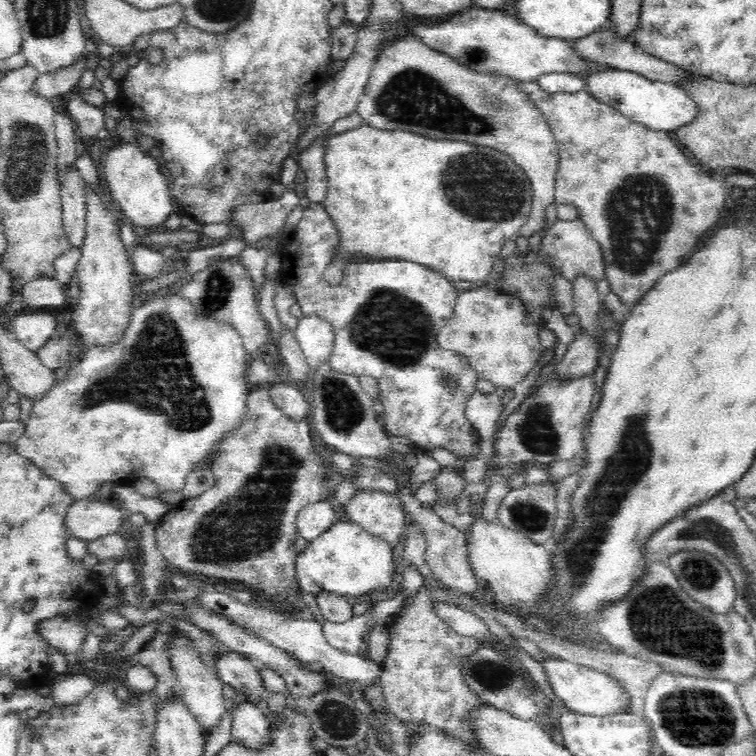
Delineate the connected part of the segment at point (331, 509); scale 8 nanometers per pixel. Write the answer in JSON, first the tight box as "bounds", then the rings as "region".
{"bounds":[296,500,339,546],"region":[[[332,500],[320,501],[305,506],[296,518],[296,533],[306,542],[306,546],[315,538],[318,538],[325,530],[328,530],[339,518],[337,506]]]}

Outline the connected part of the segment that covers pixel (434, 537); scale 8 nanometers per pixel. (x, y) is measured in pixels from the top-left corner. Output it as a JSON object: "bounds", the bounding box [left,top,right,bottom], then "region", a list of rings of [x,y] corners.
{"bounds":[396,484,478,597],"region":[[[400,484],[396,495],[403,502],[405,512],[413,516],[417,527],[424,532],[427,538],[425,559],[436,578],[441,580],[452,592],[470,597],[474,596],[478,583],[474,569],[469,561],[469,552],[464,532],[450,524],[446,524],[440,516],[436,515],[436,511],[432,510],[432,508],[426,508],[415,497],[410,485]]]}

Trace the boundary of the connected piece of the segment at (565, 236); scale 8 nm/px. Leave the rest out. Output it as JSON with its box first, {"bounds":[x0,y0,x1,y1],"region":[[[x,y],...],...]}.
{"bounds":[541,219,605,284],"region":[[[580,219],[562,220],[556,222],[544,230],[541,239],[541,252],[557,268],[561,275],[571,284],[579,277],[586,276],[590,281],[598,283],[605,278],[605,264],[602,249],[591,237],[590,231]]]}

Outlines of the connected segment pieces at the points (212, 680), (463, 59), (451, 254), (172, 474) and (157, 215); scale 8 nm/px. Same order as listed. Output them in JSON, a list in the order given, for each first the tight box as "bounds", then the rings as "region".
[{"bounds":[169,631,229,735],"region":[[[178,631],[175,632],[175,641],[169,648],[171,652],[171,664],[177,674],[177,690],[181,692],[183,703],[188,710],[196,717],[198,724],[207,735],[212,729],[218,727],[222,716],[226,714],[229,703],[222,695],[223,681],[214,669],[206,666],[200,653],[196,653],[194,643],[189,637],[178,639]]]},{"bounds":[410,9,590,82],"region":[[[463,9],[462,11],[452,13],[450,19],[446,19],[445,22],[439,22],[434,25],[420,22],[411,26],[410,30],[426,46],[438,52],[449,54],[460,64],[468,68],[473,68],[478,72],[497,72],[522,82],[536,81],[539,76],[552,72],[568,72],[582,76],[588,72],[588,66],[590,66],[588,62],[580,58],[580,55],[576,54],[576,51],[570,47],[570,43],[567,40],[560,39],[559,37],[542,36],[537,33],[536,29],[524,24],[518,16],[506,15],[501,10]]]},{"bounds":[323,124,533,284],"region":[[[368,124],[360,128],[347,130],[340,134],[332,134],[326,140],[325,165],[328,179],[327,197],[323,200],[326,212],[337,224],[341,236],[341,254],[350,256],[363,256],[373,260],[408,260],[417,262],[444,275],[450,282],[454,280],[467,280],[476,284],[484,284],[492,270],[492,264],[502,248],[502,245],[518,232],[528,222],[532,214],[533,192],[531,180],[521,166],[518,166],[510,155],[485,147],[473,145],[469,142],[454,142],[454,140],[432,140],[424,138],[426,135],[412,134],[402,129],[378,130]]]},{"bounds":[16,286,254,500],"region":[[[178,286],[168,289],[163,296],[160,294],[160,296],[154,296],[148,300],[143,298],[135,305],[131,312],[128,329],[125,330],[125,334],[116,345],[90,347],[77,366],[74,368],[70,366],[68,376],[56,383],[48,396],[44,396],[33,404],[24,434],[16,443],[18,454],[41,468],[50,478],[61,482],[66,492],[77,500],[97,497],[98,489],[104,482],[124,483],[133,481],[137,477],[146,477],[152,480],[157,486],[158,496],[180,492],[184,488],[188,475],[204,465],[210,465],[218,446],[239,427],[241,420],[245,419],[248,412],[247,396],[254,388],[247,382],[250,361],[251,357],[248,356],[237,330],[224,324],[217,324],[209,318],[199,318],[192,303],[188,303],[184,297],[178,295]]]},{"bounds":[103,139,177,229],"region":[[[122,139],[118,144],[115,143],[103,161],[104,180],[108,188],[108,197],[122,214],[128,216],[135,226],[151,229],[159,227],[177,207],[171,196],[171,184],[162,173],[162,166],[145,150],[146,147],[136,140],[128,142]]]}]

